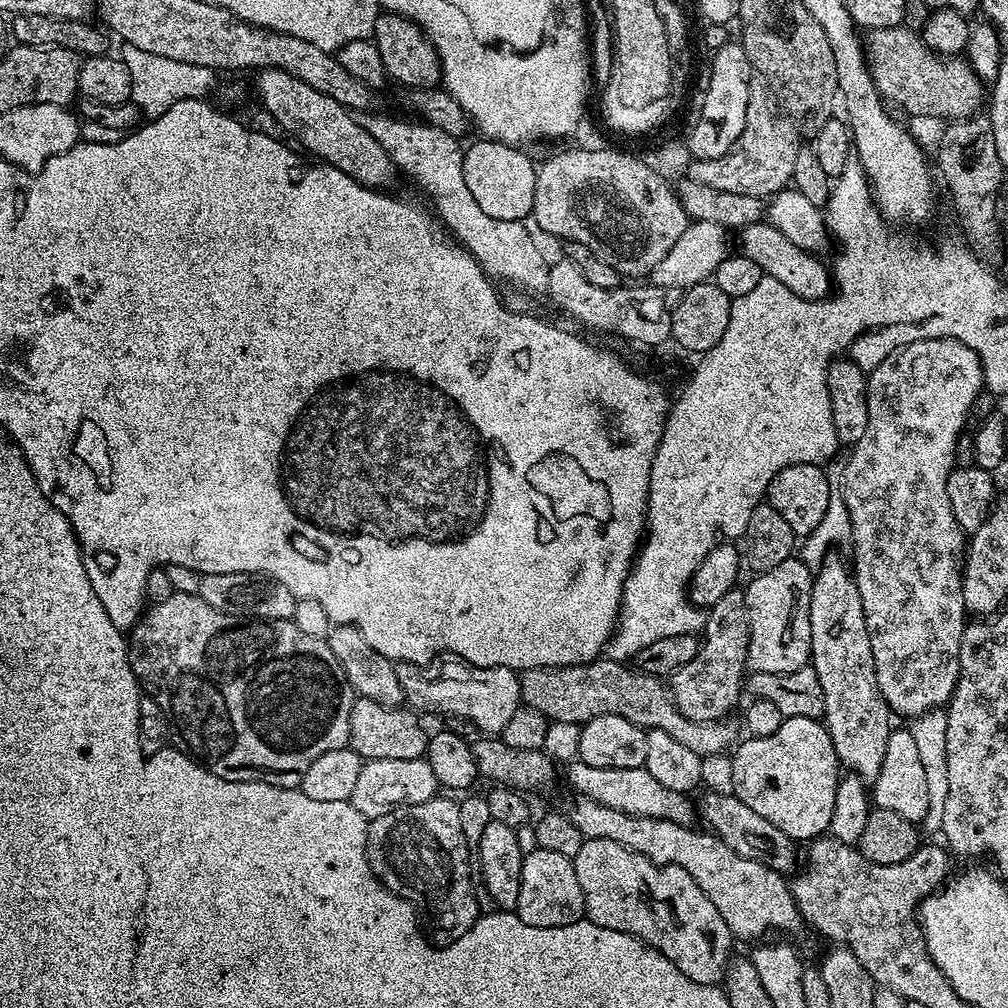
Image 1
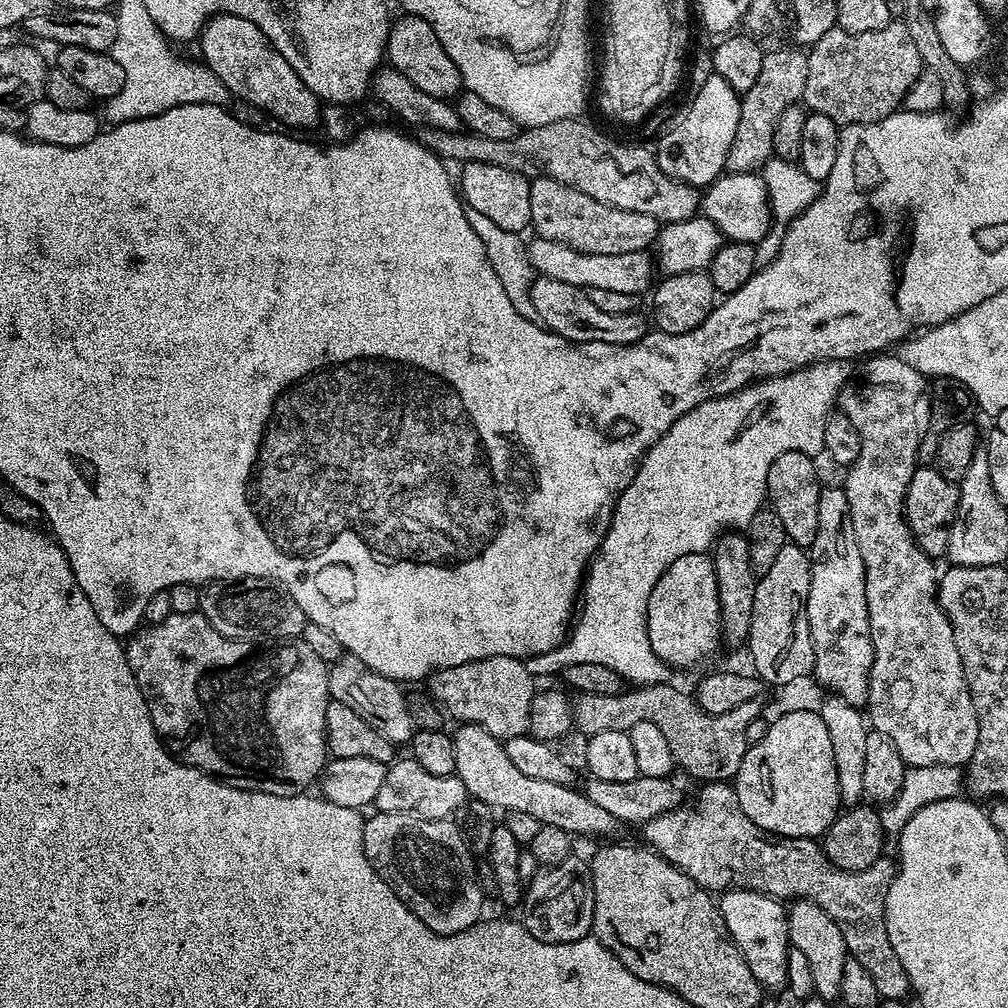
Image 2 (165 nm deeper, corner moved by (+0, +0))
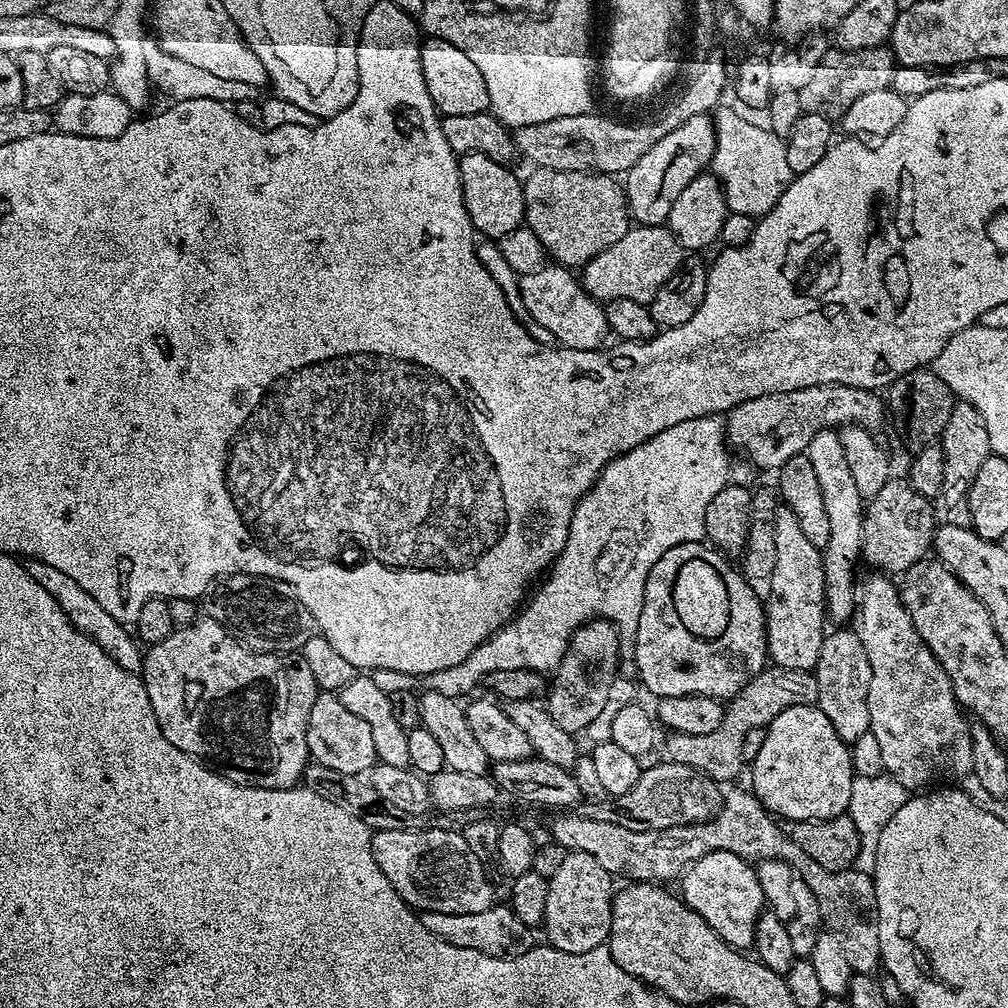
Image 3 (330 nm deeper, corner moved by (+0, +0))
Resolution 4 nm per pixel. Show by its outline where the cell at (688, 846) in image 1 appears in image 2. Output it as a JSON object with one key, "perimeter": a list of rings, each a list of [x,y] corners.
{"perimeter":[[[461,723],[457,732],[451,733],[454,742],[455,775],[466,786],[469,797],[501,813],[521,812],[538,818],[540,824],[558,826],[573,838],[580,836],[608,836],[618,827],[614,814],[594,806],[579,787],[554,782],[541,782],[538,778],[526,778],[510,762],[502,741],[477,724]]]}

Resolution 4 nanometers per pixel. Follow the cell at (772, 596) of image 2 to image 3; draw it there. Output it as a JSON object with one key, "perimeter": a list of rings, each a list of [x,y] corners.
{"perimeter":[[[785,506],[777,507],[776,521],[774,522],[774,543],[777,552],[774,561],[774,574],[772,579],[767,581],[768,596],[766,592],[766,603],[764,606],[764,617],[768,625],[766,626],[766,642],[768,643],[768,659],[775,667],[785,668],[786,670],[802,670],[803,672],[811,672],[815,669],[818,662],[818,654],[822,654],[822,642],[826,635],[826,605],[824,603],[824,558],[821,549],[815,548],[812,543],[806,539],[806,533],[802,531],[798,518],[794,518],[794,510],[790,510]]]}

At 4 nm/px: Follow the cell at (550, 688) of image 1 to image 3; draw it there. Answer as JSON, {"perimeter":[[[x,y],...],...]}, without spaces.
{"perimeter":[[[766,666],[757,672],[754,678],[742,686],[738,695],[727,701],[724,717],[711,734],[682,734],[681,732],[668,732],[667,759],[674,763],[692,766],[694,770],[708,775],[717,782],[732,780],[740,771],[745,771],[746,761],[742,754],[742,742],[746,742],[746,734],[750,730],[767,728],[768,724],[782,710],[799,704],[816,704],[818,698],[818,678],[815,671],[786,670],[775,666]]]}

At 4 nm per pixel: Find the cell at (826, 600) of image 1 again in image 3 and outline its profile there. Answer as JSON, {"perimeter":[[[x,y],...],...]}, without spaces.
{"perimeter":[[[835,428],[818,430],[818,434],[807,437],[806,455],[814,465],[814,471],[826,501],[826,514],[830,521],[830,542],[822,549],[824,558],[824,603],[826,616],[833,625],[844,626],[848,619],[858,612],[858,580],[856,584],[856,563],[859,565],[864,551],[864,509],[866,497],[858,494],[858,485],[846,462],[842,450],[842,438]]]}

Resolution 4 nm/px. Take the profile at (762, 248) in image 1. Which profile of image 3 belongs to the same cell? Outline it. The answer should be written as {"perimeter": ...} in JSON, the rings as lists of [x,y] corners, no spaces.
{"perimeter":[[[642,224],[639,226],[629,227],[626,234],[622,234],[622,238],[618,238],[618,242],[614,242],[614,246],[610,246],[606,250],[602,250],[602,254],[598,254],[593,260],[589,260],[583,265],[582,283],[584,289],[598,301],[607,302],[614,298],[630,298],[634,302],[642,302],[643,304],[651,304],[654,294],[658,294],[667,280],[672,277],[675,272],[680,271],[680,265],[685,259],[685,249],[680,247],[676,236],[667,226],[658,224]]]}

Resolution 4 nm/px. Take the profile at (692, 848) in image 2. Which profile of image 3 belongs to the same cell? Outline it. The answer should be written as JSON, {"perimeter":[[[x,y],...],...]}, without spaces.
{"perimeter":[[[745,790],[745,792],[728,792],[723,797],[723,804],[718,810],[716,816],[710,820],[702,821],[700,824],[680,825],[672,826],[670,829],[650,829],[650,830],[634,830],[628,829],[624,822],[616,823],[613,828],[551,828],[554,838],[557,844],[561,844],[562,847],[567,848],[574,852],[585,852],[591,854],[601,864],[607,872],[612,873],[613,877],[620,878],[620,876],[628,876],[624,878],[647,878],[652,882],[668,882],[664,880],[675,881],[677,878],[683,877],[685,868],[689,868],[694,861],[698,858],[702,858],[706,854],[711,852],[717,852],[718,850],[726,850],[727,852],[733,852],[738,854],[738,858],[747,860],[749,862],[759,862],[761,860],[781,860],[786,862],[790,866],[794,866],[794,870],[798,870],[798,874],[802,874],[802,878],[806,878],[806,886],[810,886],[810,890],[814,890],[814,898],[818,898],[818,906],[820,907],[820,919],[823,927],[827,931],[834,934],[834,938],[838,938],[838,942],[842,942],[842,950],[846,950],[846,958],[850,962],[853,973],[861,976],[871,976],[879,973],[882,968],[882,961],[880,958],[880,943],[878,942],[878,898],[876,897],[876,881],[871,875],[862,873],[857,870],[849,870],[846,872],[835,872],[834,870],[826,870],[826,866],[818,866],[818,862],[814,862],[814,858],[810,858],[810,854],[805,854],[795,842],[790,842],[790,838],[784,833],[783,827],[768,813],[762,805],[760,805],[760,799],[757,798],[751,791]]]}

